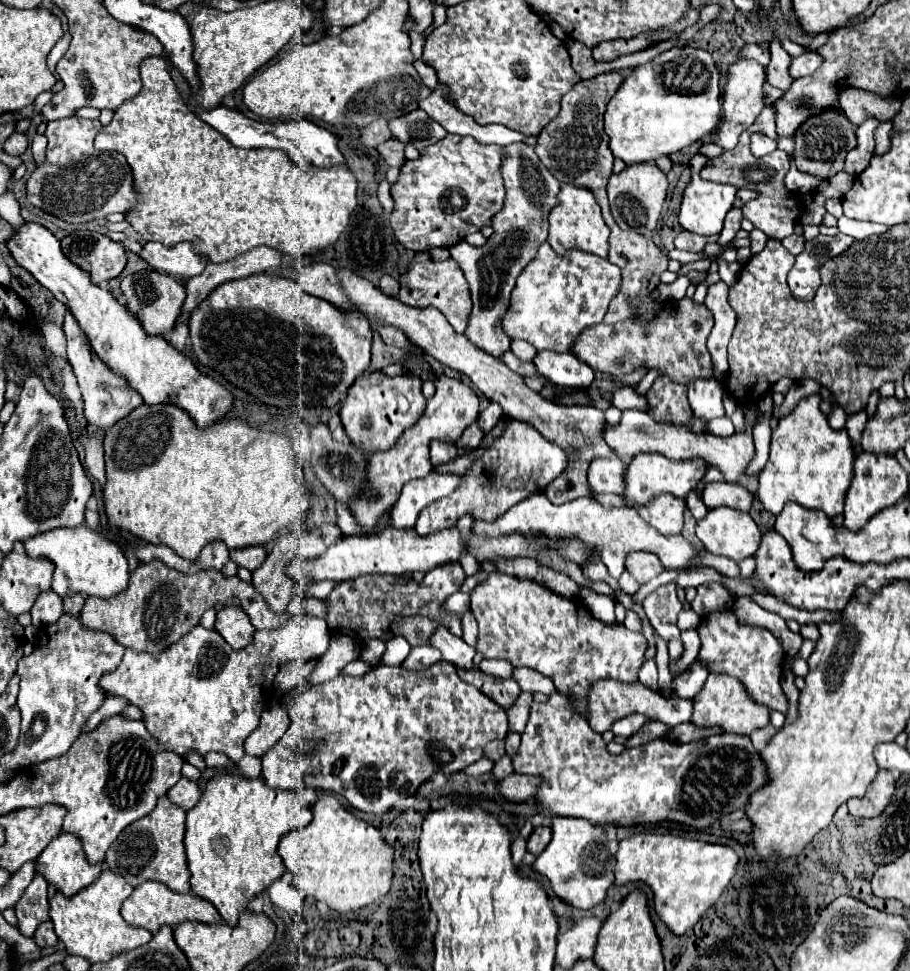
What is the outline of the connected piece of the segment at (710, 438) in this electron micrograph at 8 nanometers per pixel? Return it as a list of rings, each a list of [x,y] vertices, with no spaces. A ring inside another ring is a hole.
[[[756,406],[745,411],[747,431],[734,433],[730,437],[718,437],[718,435],[712,435],[712,433],[700,433],[698,435],[698,433],[692,433],[690,429],[680,427],[680,425],[668,425],[668,423],[658,425],[658,421],[648,417],[650,413],[632,409],[632,411],[622,413],[622,419],[620,419],[618,425],[608,425],[608,429],[604,431],[604,439],[608,439],[608,445],[612,445],[612,449],[616,449],[618,457],[626,457],[626,459],[632,459],[636,453],[662,453],[668,459],[676,459],[676,461],[700,457],[706,463],[718,467],[726,481],[736,483],[738,477],[746,475],[746,469],[748,469],[748,465],[752,463],[752,459],[756,455],[752,431],[748,431],[748,427],[752,426],[753,429],[757,411]]]

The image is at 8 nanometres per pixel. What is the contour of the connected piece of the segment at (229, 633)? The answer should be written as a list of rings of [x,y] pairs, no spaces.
[[[226,605],[218,611],[214,629],[220,631],[220,635],[232,649],[246,647],[252,641],[252,635],[256,631],[246,611],[236,605]]]

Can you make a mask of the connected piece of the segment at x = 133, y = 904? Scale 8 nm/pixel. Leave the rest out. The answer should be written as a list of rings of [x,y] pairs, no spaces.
[[[144,881],[142,885],[138,885],[132,891],[132,895],[122,903],[120,913],[122,913],[126,923],[130,923],[134,927],[144,927],[152,933],[156,933],[164,923],[178,925],[182,921],[202,921],[202,923],[222,921],[220,913],[216,911],[216,907],[210,901],[206,901],[202,897],[196,897],[194,893],[176,893],[160,881]]]

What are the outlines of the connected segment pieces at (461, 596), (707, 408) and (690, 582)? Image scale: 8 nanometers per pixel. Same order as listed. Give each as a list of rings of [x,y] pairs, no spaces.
[[[456,591],[452,593],[452,597],[448,597],[442,605],[448,613],[456,613],[456,615],[464,615],[468,609],[470,609],[470,595],[468,593],[462,593],[462,591]]]
[[[700,379],[688,385],[688,401],[696,417],[724,417],[722,385],[716,379]]]
[[[700,567],[694,571],[679,575],[676,584],[681,588],[694,587],[697,588],[704,583],[721,583],[720,574],[711,567]]]

